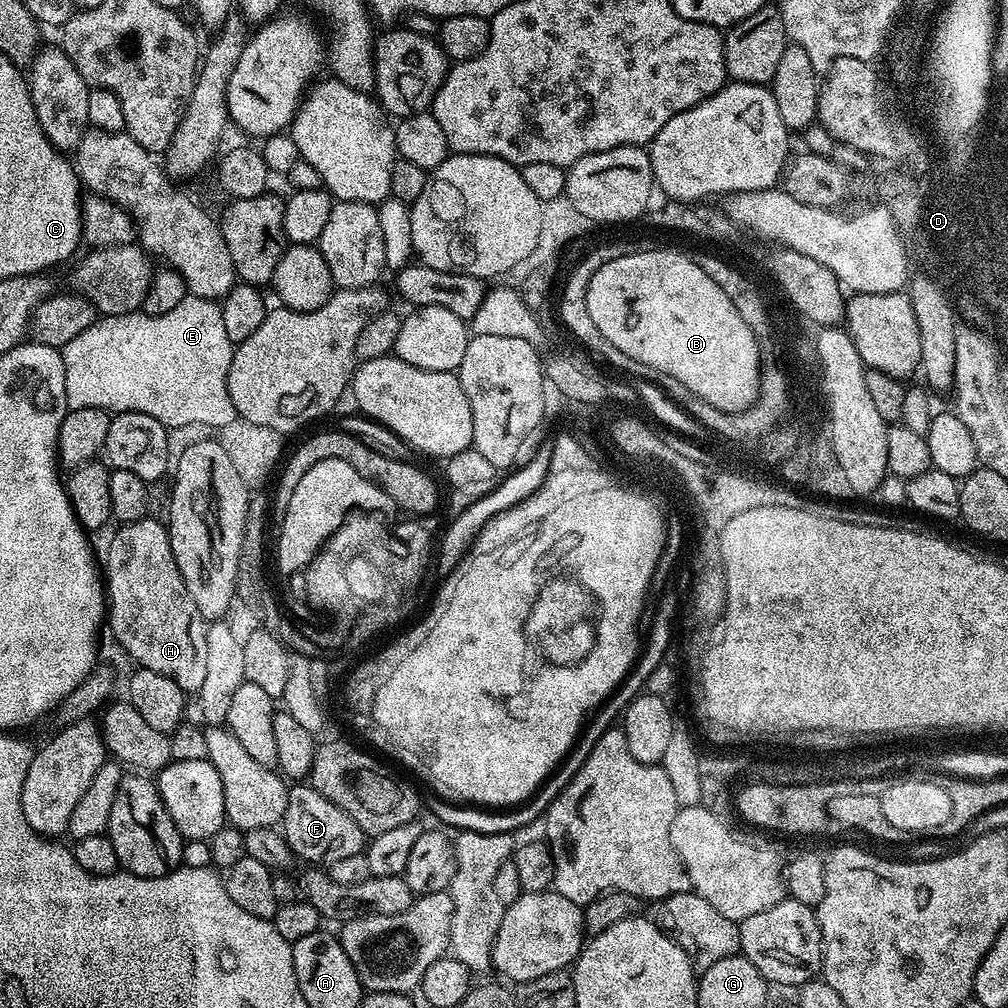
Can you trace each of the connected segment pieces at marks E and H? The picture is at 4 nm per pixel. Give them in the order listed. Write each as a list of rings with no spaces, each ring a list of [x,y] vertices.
[[[191,294],[184,296],[174,309],[162,315],[148,315],[143,310],[122,315],[99,317],[61,349],[66,374],[69,411],[106,409],[111,413],[149,414],[172,430],[192,423],[208,424],[221,430],[239,419],[230,399],[228,374],[234,354],[223,325],[220,304]]]
[[[153,518],[136,520],[132,524],[120,524],[117,532],[113,534],[112,541],[108,544],[108,557],[105,558],[104,564],[108,567],[108,576],[106,572],[106,628],[112,631],[113,641],[117,645],[125,648],[126,654],[132,659],[133,665],[154,670],[154,674],[166,674],[166,678],[174,678],[178,686],[185,694],[199,693],[202,681],[206,679],[206,621],[204,616],[194,606],[190,594],[186,590],[186,582],[182,582],[182,574],[174,562],[174,554],[170,550],[168,541],[168,529],[163,523],[160,524]]]

